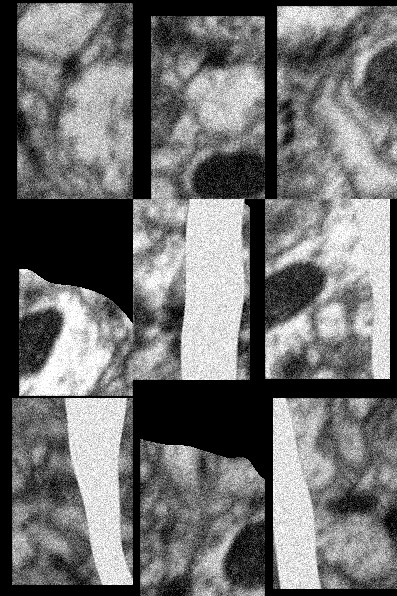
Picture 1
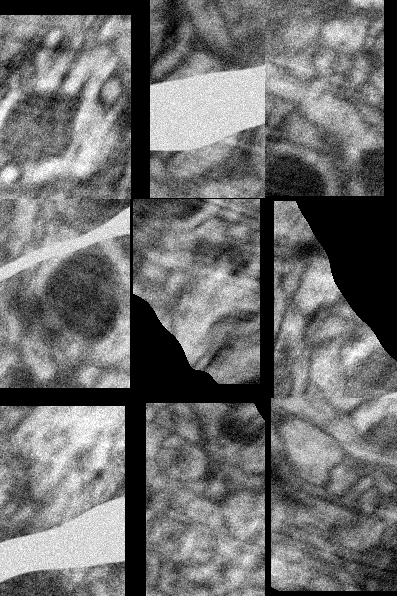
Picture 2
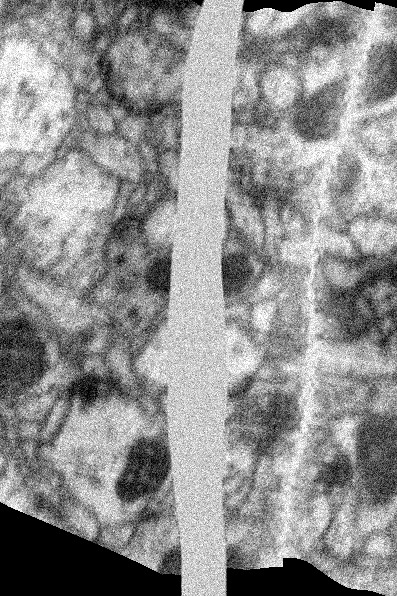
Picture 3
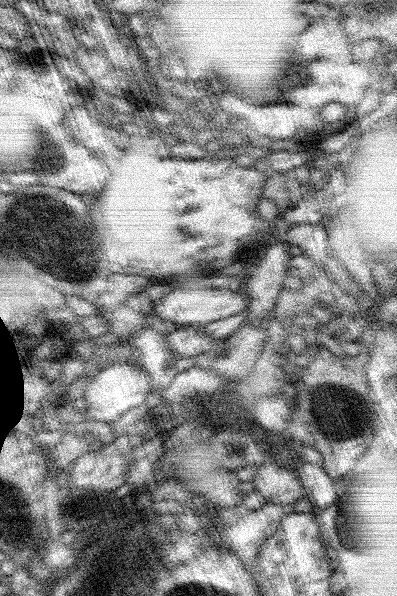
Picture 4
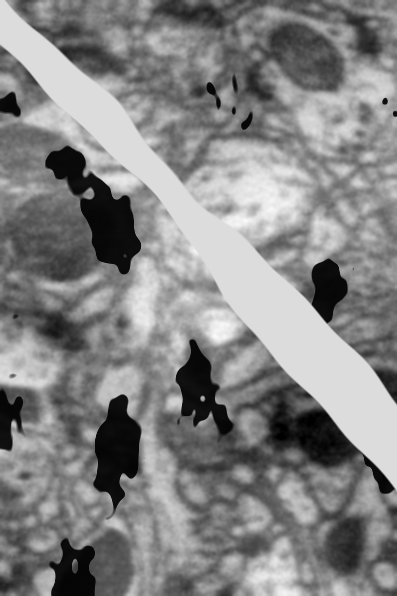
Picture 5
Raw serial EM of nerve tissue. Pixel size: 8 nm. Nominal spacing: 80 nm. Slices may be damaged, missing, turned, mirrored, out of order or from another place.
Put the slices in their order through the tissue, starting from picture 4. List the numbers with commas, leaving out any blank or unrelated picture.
4, 2, 5, 3, 1

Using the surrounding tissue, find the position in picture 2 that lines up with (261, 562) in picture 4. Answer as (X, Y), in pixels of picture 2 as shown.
(379, 99)

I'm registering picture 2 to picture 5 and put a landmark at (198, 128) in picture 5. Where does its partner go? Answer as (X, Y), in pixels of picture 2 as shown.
(8, 430)

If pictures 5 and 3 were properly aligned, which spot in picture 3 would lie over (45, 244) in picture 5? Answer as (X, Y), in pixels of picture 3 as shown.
(8, 375)

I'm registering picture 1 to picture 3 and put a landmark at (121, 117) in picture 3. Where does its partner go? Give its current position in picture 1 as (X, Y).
(387, 491)

